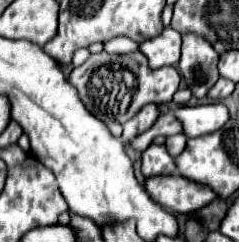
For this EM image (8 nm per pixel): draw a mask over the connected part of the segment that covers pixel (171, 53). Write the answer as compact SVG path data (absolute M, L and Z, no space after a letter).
M167 27L155 39L141 43L139 49L147 55L151 69L159 69L163 65L177 65L181 51L181 35L175 29Z

